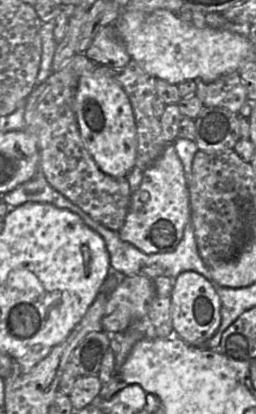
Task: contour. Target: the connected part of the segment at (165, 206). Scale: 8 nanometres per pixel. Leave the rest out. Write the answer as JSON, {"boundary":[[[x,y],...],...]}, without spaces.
{"boundary":[[[167,143],[161,156],[152,166],[143,171],[139,187],[132,193],[130,207],[122,228],[120,238],[146,254],[169,252],[176,248],[183,236],[185,225],[191,221],[190,192],[185,178],[184,167],[174,143]]]}

